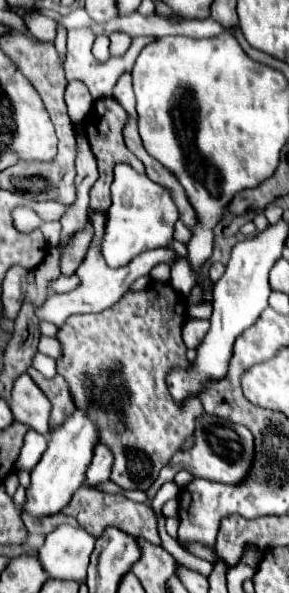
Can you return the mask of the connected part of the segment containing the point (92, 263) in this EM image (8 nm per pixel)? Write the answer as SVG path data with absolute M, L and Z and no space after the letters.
M90 244L90 250L88 250L88 256L86 260L82 262L80 266L80 284L68 292L68 294L50 294L42 306L36 306L36 316L40 320L46 320L46 322L52 322L56 326L62 326L70 316L74 314L88 314L88 312L100 312L108 306L112 306L114 302L118 302L128 290L130 286L140 278L140 276L148 276L150 270L160 264L160 262L166 262L166 264L172 264L176 260L176 252L172 248L156 248L156 250L150 250L150 252L142 252L140 256L136 256L136 260L128 262L124 268L108 268L98 252L98 246Z

